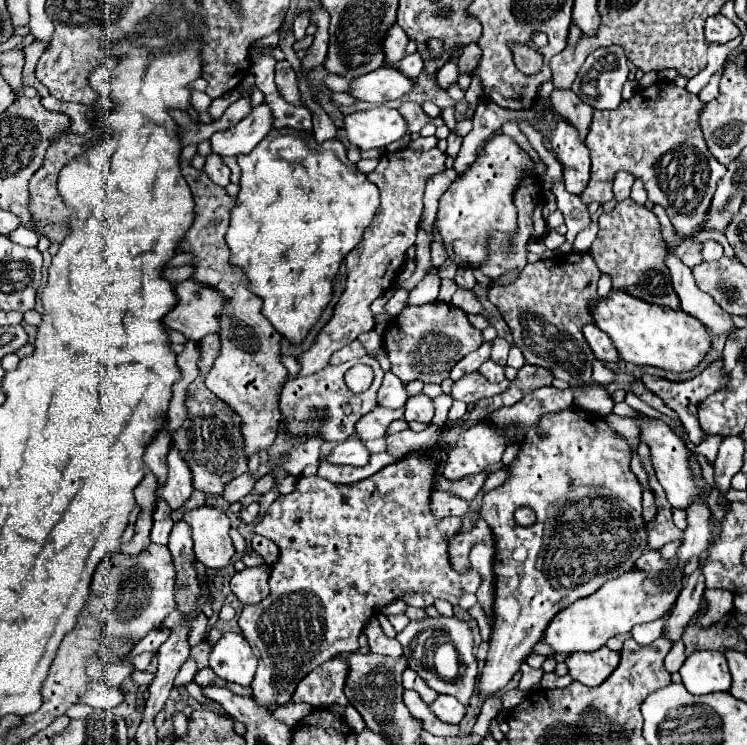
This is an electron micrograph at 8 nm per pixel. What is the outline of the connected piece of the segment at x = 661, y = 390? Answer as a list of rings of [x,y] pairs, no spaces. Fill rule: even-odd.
[[[716,360],[716,362],[710,364],[710,368],[706,368],[694,380],[680,382],[680,384],[668,382],[668,380],[662,380],[662,378],[654,378],[650,374],[644,374],[644,378],[642,378],[646,388],[652,394],[656,394],[660,400],[664,400],[664,404],[678,414],[678,420],[682,422],[690,440],[696,446],[706,438],[698,420],[696,420],[698,404],[700,404],[700,400],[704,400],[706,396],[710,396],[718,388],[722,388],[724,382],[728,380],[728,376],[720,378],[720,366],[722,366],[722,360]]]

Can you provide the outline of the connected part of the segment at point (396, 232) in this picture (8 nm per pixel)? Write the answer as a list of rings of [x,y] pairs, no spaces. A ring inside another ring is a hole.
[[[404,148],[394,154],[386,152],[380,158],[378,168],[368,174],[368,180],[376,184],[380,190],[378,212],[372,224],[368,226],[362,244],[356,246],[346,256],[346,270],[348,270],[346,290],[334,308],[334,316],[322,328],[312,348],[298,358],[302,366],[300,376],[314,374],[316,370],[328,366],[328,360],[336,350],[354,342],[362,332],[368,332],[374,328],[374,316],[370,312],[370,304],[396,284],[400,266],[406,260],[406,250],[416,240],[416,232],[422,218],[422,208],[424,208],[422,206],[424,186],[430,176],[440,174],[444,170],[446,170],[446,154],[440,152],[438,148],[432,148],[428,152],[416,152],[412,148]]]

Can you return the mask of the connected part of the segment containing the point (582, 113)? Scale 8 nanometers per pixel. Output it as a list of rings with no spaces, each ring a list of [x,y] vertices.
[[[554,90],[550,98],[554,104],[554,110],[580,132],[580,140],[586,140],[588,120],[592,120],[592,108],[580,102],[572,90]]]

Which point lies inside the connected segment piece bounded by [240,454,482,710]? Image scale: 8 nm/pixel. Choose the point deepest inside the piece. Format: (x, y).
(344, 554)

